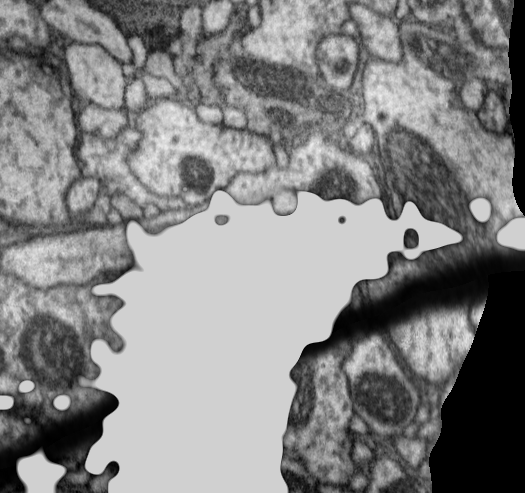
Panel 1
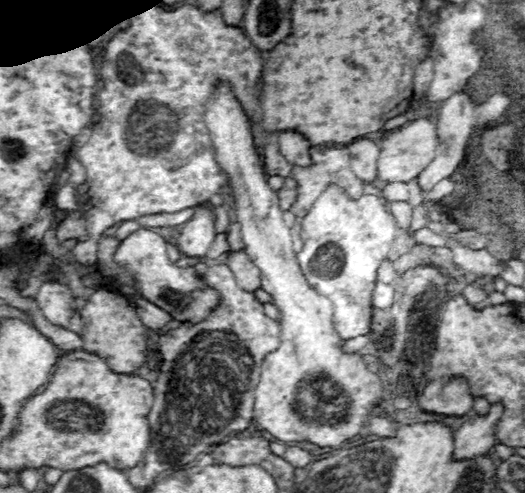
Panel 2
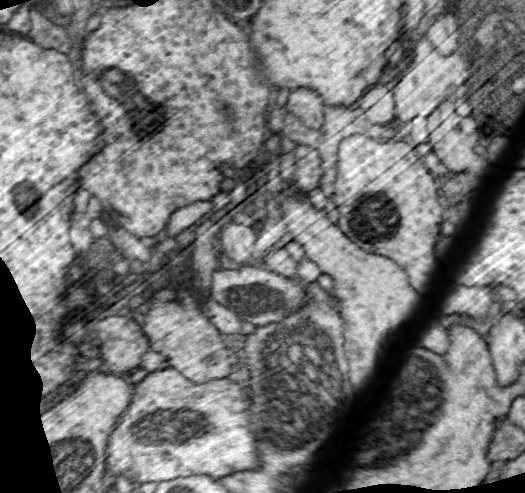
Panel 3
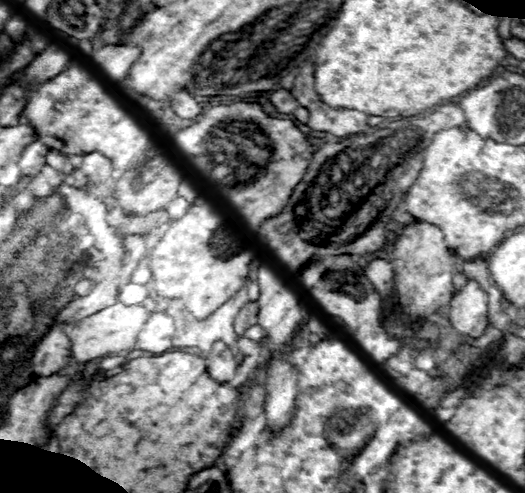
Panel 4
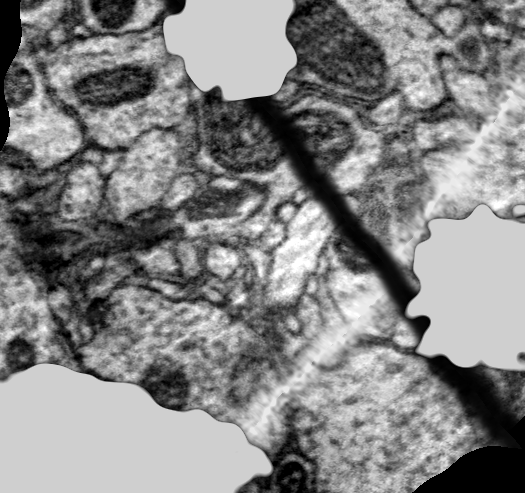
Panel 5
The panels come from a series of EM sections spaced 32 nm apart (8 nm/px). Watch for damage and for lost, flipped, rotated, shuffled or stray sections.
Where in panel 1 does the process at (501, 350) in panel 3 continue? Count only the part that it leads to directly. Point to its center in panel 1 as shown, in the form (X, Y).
(381, 35)

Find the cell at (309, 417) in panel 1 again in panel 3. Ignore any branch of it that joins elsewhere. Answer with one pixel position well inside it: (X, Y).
(172, 427)

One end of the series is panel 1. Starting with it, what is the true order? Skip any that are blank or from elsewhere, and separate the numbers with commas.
1, 2, 4, 5, 3

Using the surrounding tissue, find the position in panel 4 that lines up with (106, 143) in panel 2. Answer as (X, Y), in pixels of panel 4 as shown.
(399, 425)

